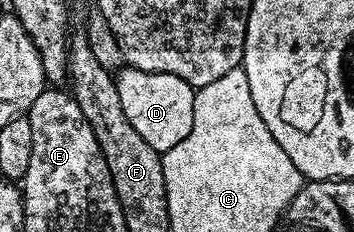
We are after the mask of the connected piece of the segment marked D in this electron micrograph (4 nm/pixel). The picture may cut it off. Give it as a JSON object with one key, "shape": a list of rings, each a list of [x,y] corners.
{"shape":[[[126,66],[117,73],[116,83],[120,106],[124,106],[124,118],[132,122],[132,130],[136,130],[136,134],[140,134],[140,138],[144,138],[144,142],[148,142],[152,150],[164,154],[172,150],[172,146],[188,138],[192,130],[196,90],[191,84],[184,82],[184,78],[176,78],[176,74],[145,72]]]}

